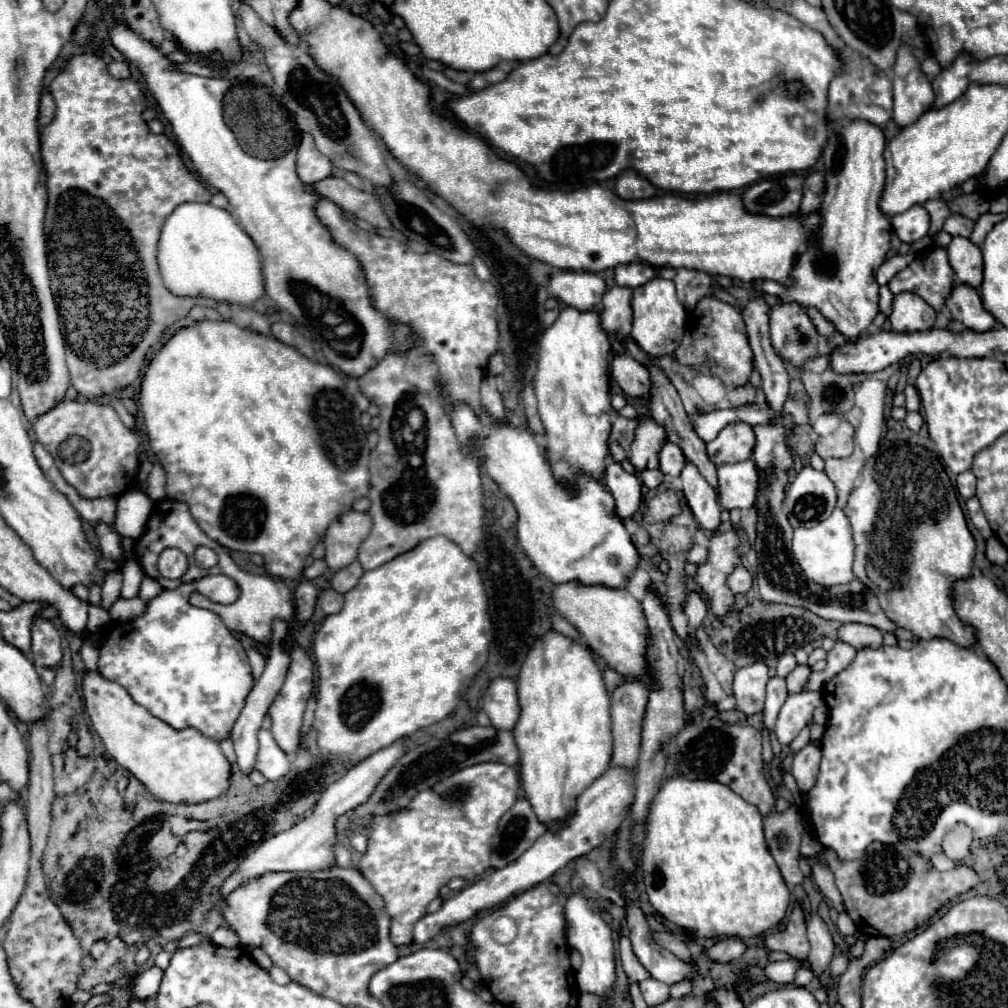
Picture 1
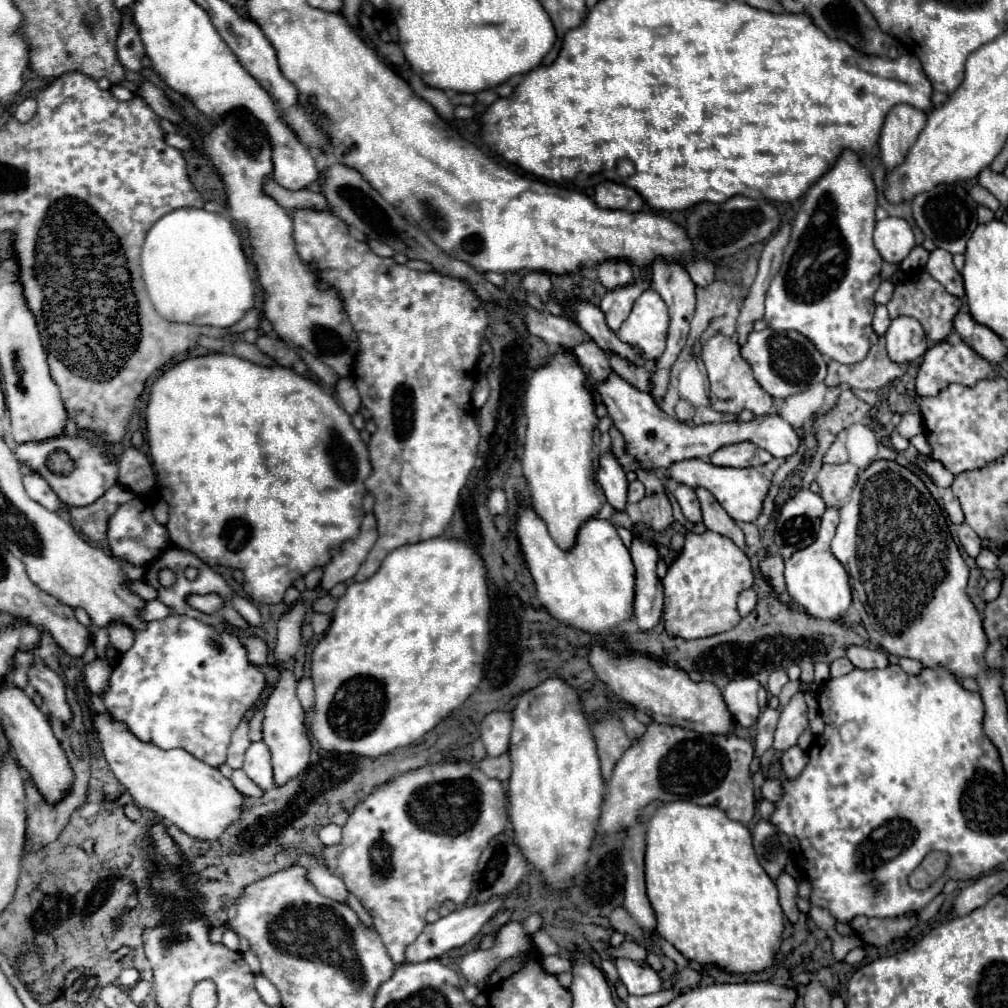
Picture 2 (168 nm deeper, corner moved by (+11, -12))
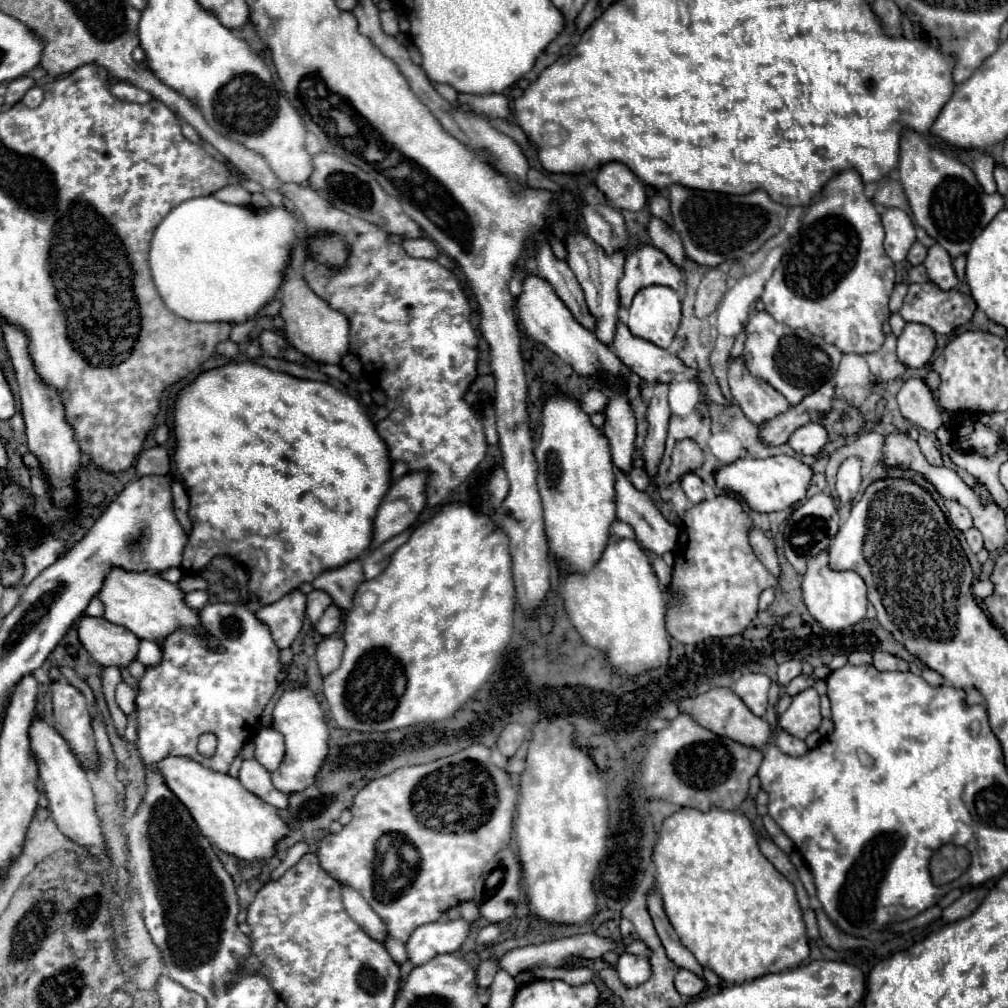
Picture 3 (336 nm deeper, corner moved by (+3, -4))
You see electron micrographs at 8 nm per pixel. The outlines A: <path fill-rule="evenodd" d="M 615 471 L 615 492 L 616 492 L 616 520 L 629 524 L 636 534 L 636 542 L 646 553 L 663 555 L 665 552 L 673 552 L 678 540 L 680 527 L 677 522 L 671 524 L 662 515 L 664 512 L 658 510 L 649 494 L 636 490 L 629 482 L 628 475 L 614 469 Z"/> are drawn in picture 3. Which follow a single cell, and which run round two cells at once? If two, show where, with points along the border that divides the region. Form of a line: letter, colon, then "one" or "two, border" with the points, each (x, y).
A: one

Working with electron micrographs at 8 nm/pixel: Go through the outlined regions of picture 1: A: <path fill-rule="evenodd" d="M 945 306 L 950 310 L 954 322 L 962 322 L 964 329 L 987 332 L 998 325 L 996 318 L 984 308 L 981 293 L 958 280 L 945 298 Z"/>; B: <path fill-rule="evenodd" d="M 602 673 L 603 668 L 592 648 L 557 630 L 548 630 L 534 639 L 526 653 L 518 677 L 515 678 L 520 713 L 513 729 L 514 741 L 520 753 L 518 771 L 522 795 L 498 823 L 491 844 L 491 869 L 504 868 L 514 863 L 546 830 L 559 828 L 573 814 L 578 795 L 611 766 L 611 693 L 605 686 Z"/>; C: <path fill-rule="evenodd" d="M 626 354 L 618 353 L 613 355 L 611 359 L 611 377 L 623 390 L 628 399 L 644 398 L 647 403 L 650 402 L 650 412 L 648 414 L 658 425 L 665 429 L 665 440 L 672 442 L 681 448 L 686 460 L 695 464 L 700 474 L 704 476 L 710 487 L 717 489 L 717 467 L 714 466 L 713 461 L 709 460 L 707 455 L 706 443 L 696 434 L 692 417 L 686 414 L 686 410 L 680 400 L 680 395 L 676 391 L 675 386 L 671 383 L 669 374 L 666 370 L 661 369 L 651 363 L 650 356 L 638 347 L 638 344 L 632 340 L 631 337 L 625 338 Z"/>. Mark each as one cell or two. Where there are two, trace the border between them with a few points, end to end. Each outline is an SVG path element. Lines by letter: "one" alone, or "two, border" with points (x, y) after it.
A: one
B: two, border (521, 795), (525, 797), (535, 814), (548, 829)
C: two, border (626, 353), (642, 363), (649, 372), (651, 386), (650, 395), (647, 400)

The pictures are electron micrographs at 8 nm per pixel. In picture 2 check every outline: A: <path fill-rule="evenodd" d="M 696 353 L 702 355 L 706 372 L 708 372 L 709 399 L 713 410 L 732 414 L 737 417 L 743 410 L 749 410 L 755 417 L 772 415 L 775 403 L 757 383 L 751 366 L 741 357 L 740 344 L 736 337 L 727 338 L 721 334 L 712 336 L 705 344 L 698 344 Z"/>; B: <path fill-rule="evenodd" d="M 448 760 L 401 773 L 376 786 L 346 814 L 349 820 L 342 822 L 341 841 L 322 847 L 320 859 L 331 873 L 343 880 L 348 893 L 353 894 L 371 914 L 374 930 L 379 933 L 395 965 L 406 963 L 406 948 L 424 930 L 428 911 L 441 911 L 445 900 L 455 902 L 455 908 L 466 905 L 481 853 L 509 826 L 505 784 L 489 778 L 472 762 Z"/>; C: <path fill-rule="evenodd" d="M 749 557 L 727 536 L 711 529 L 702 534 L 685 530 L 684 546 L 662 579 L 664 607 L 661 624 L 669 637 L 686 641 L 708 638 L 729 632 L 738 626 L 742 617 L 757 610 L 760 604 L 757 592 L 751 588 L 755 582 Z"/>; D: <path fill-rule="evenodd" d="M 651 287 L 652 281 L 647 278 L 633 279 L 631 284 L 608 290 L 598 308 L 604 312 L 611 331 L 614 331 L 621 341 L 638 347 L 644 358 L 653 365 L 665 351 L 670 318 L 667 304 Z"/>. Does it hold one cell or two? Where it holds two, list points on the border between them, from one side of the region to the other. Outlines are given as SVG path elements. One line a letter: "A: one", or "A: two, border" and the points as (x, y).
A: one
B: one
C: two, border (750, 588), (744, 589), (737, 598), (737, 610), (741, 617)
D: two, border (650, 288), (645, 289), (634, 300), (628, 315), (622, 321), (616, 333)

